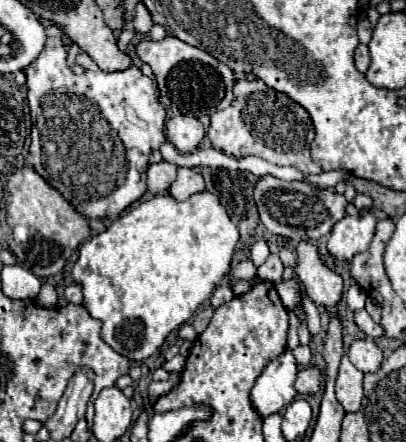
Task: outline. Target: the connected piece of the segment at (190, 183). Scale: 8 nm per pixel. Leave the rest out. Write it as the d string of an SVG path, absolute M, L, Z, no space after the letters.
M179 168L179 174L177 174L177 180L169 186L169 194L175 198L175 200L187 200L189 196L197 194L197 192L203 192L205 190L205 182L203 182L203 176L193 172L191 168Z

